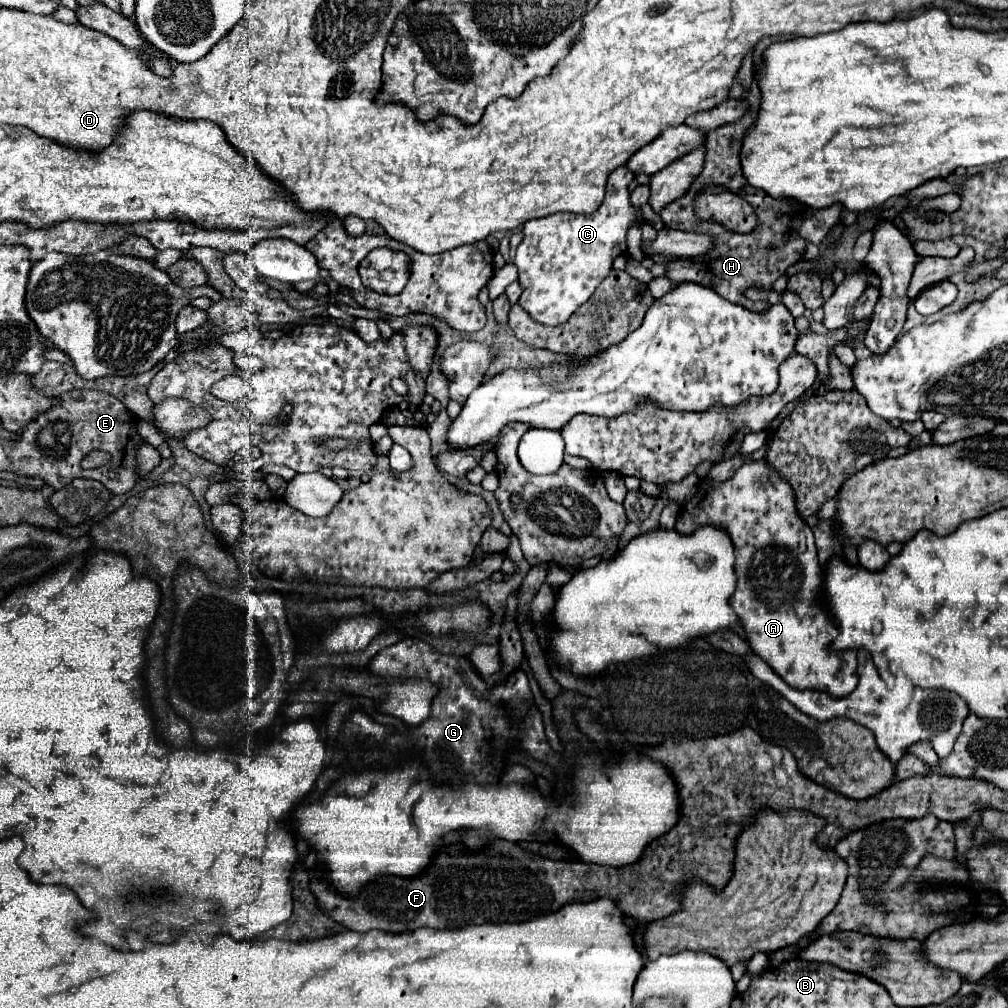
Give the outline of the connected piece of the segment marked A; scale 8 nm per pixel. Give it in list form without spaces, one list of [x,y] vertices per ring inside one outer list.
[[[764,460],[742,464],[742,468],[738,468],[738,472],[726,482],[702,480],[696,496],[682,508],[674,530],[678,534],[690,536],[700,526],[716,526],[730,534],[738,576],[736,590],[730,596],[730,606],[744,628],[744,636],[752,652],[766,660],[766,664],[770,664],[770,668],[792,688],[812,688],[830,692],[832,696],[848,696],[858,684],[856,650],[834,652],[830,648],[830,644],[838,636],[838,630],[834,628],[830,614],[826,614],[826,608],[822,608],[820,588],[824,584],[824,572],[818,564],[814,534],[794,512],[794,492],[790,484],[786,484],[774,470],[770,470]]]

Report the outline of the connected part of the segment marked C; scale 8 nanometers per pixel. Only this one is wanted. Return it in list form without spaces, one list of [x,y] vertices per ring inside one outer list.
[[[620,166],[616,172],[610,174],[606,184],[606,198],[602,206],[594,214],[574,214],[574,212],[556,212],[544,218],[528,220],[524,224],[524,240],[520,242],[516,250],[514,264],[518,266],[518,280],[522,284],[522,296],[518,304],[536,320],[546,326],[558,326],[564,324],[598,288],[598,284],[614,270],[614,260],[628,250],[628,228],[646,224],[646,218],[640,208],[634,208],[630,204],[630,182],[634,180],[634,174]]]

